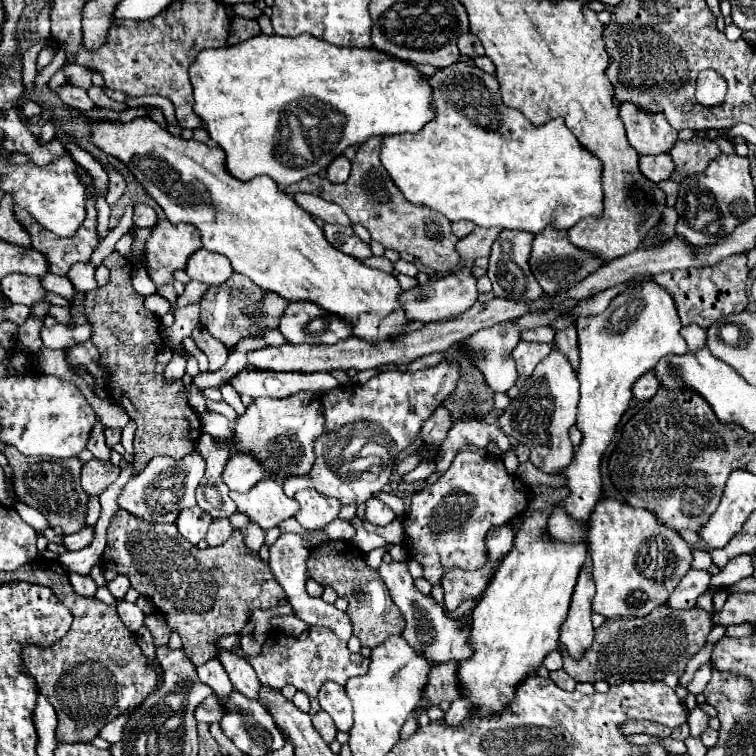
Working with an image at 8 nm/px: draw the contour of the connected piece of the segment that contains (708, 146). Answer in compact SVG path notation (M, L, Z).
M690 139L676 141L670 157L676 165L672 181L684 181L688 175L696 175L708 169L708 163L724 153L736 153L730 139Z

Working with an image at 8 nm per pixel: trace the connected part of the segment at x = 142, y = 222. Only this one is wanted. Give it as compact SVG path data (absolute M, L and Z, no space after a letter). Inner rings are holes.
M136 205L134 207L134 227L154 227L156 225L156 213L148 205Z

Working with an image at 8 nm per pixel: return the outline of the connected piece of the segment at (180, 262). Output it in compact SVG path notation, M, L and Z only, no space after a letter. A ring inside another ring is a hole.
M168 219L158 221L146 241L146 271L156 287L174 283L174 271L186 269L188 257L202 247L200 231L194 225L172 225Z

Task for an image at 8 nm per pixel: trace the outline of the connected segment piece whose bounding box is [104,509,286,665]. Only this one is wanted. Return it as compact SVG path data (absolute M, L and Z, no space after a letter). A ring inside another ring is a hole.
M120 509L108 527L108 545L104 551L104 563L112 565L112 561L116 565L116 571L128 575L132 587L140 595L148 597L156 605L156 609L160 609L160 613L168 621L168 627L180 633L184 651L194 665L202 665L216 657L216 639L240 633L250 621L254 609L274 609L286 601L284 589L268 571L260 569L260 555L246 547L244 535L238 529L230 537L230 551L224 545L216 547L214 553L202 553L202 549L190 545L178 533L174 523L146 523Z

